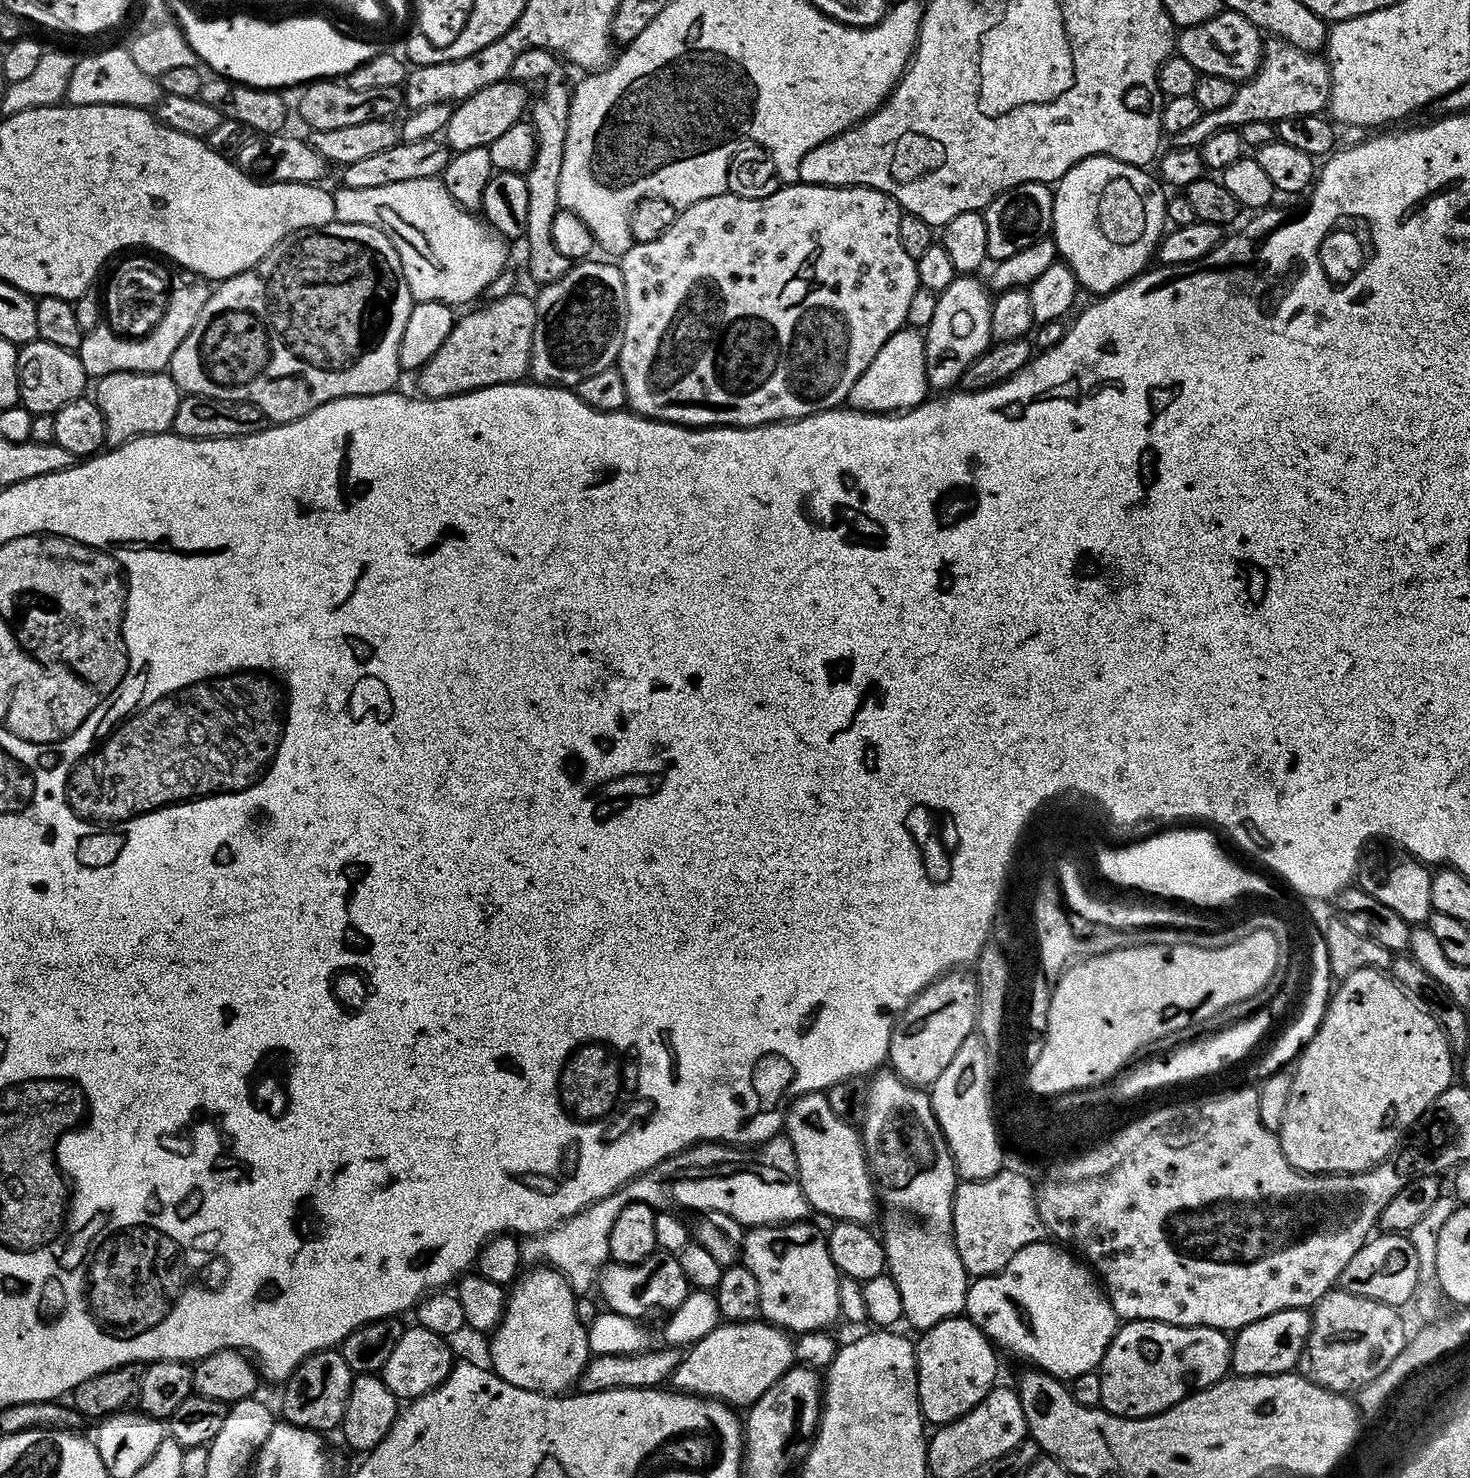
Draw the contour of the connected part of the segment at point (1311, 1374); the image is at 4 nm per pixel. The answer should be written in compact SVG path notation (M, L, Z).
M1333 1290L1328 1292L1311 1309L1312 1329L1308 1335L1308 1346L1306 1349L1306 1364L1308 1369L1306 1375L1312 1383L1320 1388L1327 1388L1329 1392L1341 1394L1352 1394L1362 1389L1367 1383L1374 1382L1378 1375L1390 1362L1398 1357L1399 1351L1406 1343L1403 1330L1405 1321L1400 1321L1400 1316L1395 1307L1383 1304L1370 1298L1355 1296L1349 1292Z

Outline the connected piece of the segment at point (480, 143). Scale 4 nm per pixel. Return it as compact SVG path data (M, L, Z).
M500 80L494 86L486 86L486 90L478 90L478 94L467 96L453 107L448 124L442 136L453 153L475 148L487 148L494 138L506 134L510 126L521 123L523 114L530 104L530 92L523 84Z

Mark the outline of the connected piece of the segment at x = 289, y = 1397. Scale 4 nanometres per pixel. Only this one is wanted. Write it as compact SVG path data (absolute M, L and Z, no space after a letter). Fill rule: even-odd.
M338 1350L316 1352L314 1355L306 1357L304 1361L292 1371L290 1378L283 1381L284 1401L280 1404L280 1412L284 1416L281 1417L289 1424L309 1428L321 1434L328 1434L331 1428L333 1428L333 1430L339 1429L346 1414L346 1398L350 1398L350 1386L352 1385L353 1375L354 1373L350 1370L350 1366L346 1366L346 1362Z

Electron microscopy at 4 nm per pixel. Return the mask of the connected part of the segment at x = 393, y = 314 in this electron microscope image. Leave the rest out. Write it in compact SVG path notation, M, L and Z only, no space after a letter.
M335 222L324 224L320 228L309 228L303 232L293 232L287 240L278 242L262 259L252 268L230 277L228 280L219 281L209 291L206 306L202 306L202 314L198 314L198 322L182 338L182 346L174 350L170 365L172 381L179 386L181 393L194 396L209 396L215 400L229 402L243 402L253 404L260 409L269 421L276 424L289 424L291 420L302 418L318 406L331 400L346 398L347 396L373 396L383 392L393 391L402 375L398 362L398 346L402 346L402 333L410 319L410 310L414 301L412 291L404 277L402 262L398 258L398 250L382 234L382 230L374 230L374 226L365 224L337 224Z

